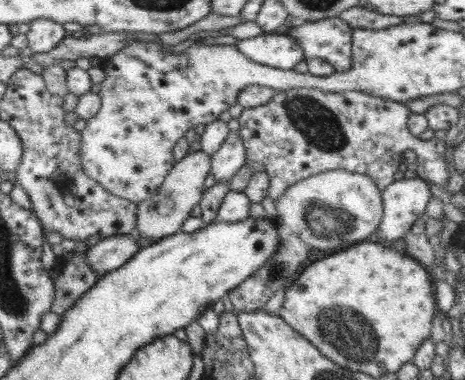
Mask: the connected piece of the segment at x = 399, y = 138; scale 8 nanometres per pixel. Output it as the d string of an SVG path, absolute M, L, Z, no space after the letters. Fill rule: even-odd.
M290 88L284 92L276 90L272 100L266 102L264 106L244 108L237 118L240 124L239 131L230 131L220 148L211 156L211 173L217 184L227 184L242 165L248 161L260 162L264 164L270 178L268 196L274 202L281 198L286 187L299 183L309 176L338 169L364 174L376 184L378 190L382 191L395 181L394 174L401 164L402 153L405 150L412 150L422 166L419 169L420 175L447 191L449 172L444 155L446 143L441 139L436 140L436 154L424 154L422 148L426 148L428 142L422 142L422 139L408 130L407 120L410 112L408 106L399 102L384 100L358 90L344 94L330 94L316 88Z

